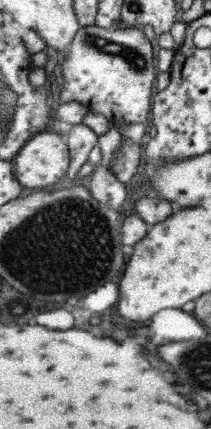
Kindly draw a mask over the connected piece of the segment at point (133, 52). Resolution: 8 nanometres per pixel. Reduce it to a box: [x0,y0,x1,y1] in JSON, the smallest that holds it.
[60,25,154,129]

